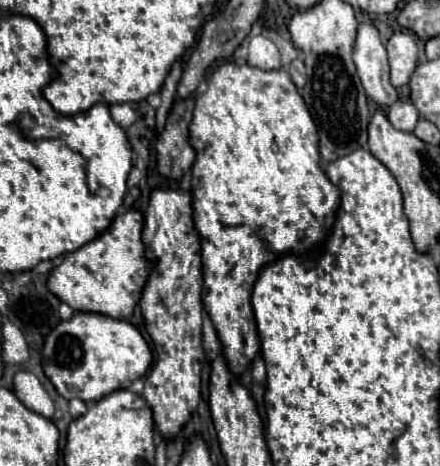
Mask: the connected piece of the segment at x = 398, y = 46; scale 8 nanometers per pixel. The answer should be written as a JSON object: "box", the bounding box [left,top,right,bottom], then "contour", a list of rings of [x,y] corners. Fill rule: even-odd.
{"box":[386,32,418,88],"contour":[[[396,32],[386,44],[386,52],[388,52],[388,62],[390,62],[392,86],[394,88],[406,86],[416,68],[416,58],[418,58],[416,42],[412,40],[410,34]]]}

